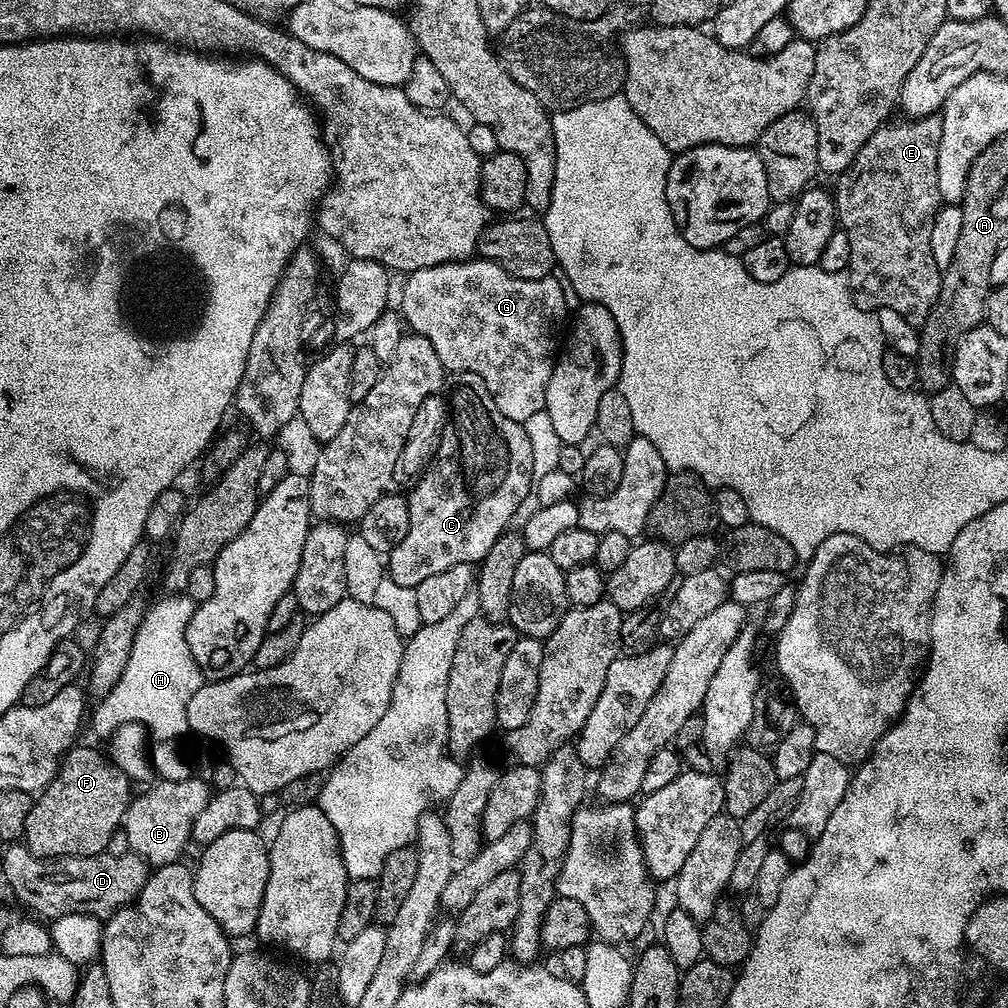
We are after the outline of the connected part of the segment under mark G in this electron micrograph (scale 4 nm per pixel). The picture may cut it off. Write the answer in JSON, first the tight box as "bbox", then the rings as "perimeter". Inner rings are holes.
{"bbox":[398,258,570,422],"perimeter":[[[469,258],[414,270],[407,273],[405,280],[408,281],[404,284],[398,311],[415,335],[424,336],[430,346],[434,346],[434,354],[438,354],[445,370],[478,374],[478,378],[486,382],[494,406],[498,406],[506,418],[522,422],[530,418],[530,414],[544,411],[546,386],[558,355],[560,327],[564,324],[564,315],[570,312],[555,275],[527,280],[512,276],[493,260]]]}

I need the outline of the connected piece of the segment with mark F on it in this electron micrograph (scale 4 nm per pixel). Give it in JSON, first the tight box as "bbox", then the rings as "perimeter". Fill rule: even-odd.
{"bbox":[23,746,134,858],"perimeter":[[[73,746],[64,753],[56,776],[46,785],[44,791],[33,799],[30,814],[26,814],[23,843],[36,856],[53,858],[63,856],[88,856],[107,853],[111,842],[121,831],[124,815],[134,797],[131,794],[132,781],[103,751],[96,748]]]}

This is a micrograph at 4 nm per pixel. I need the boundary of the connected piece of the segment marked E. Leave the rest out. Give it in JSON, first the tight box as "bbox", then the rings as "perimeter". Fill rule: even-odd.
{"bbox":[834,114,942,326],"perimeter":[[[937,114],[934,116],[900,118],[897,124],[892,123],[885,122],[878,131],[870,134],[866,146],[862,146],[862,150],[858,150],[856,161],[846,171],[839,173],[837,180],[840,181],[837,182],[836,188],[834,187],[836,218],[839,227],[850,238],[850,262],[848,263],[847,271],[848,283],[852,286],[852,295],[857,306],[869,310],[878,308],[898,310],[898,314],[902,314],[902,318],[906,318],[906,322],[920,326],[923,325],[925,318],[936,304],[936,299],[940,293],[940,277],[942,275],[938,262],[934,262],[934,253],[930,250],[930,230],[934,226],[934,218],[938,214],[938,210],[942,207],[940,191],[938,190],[938,142],[942,142],[942,118]]]}

